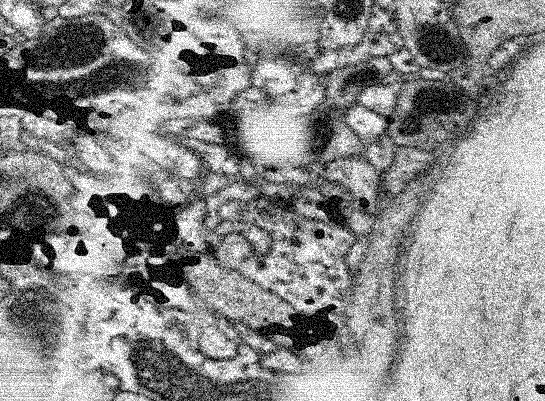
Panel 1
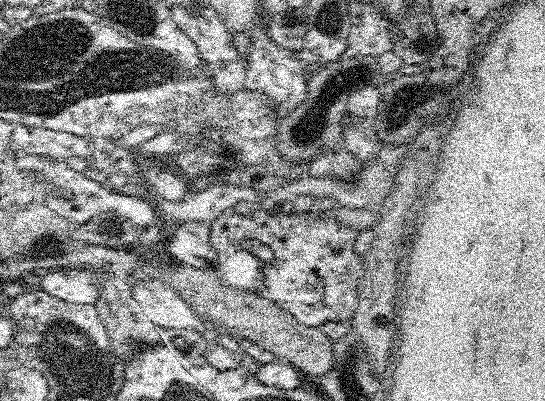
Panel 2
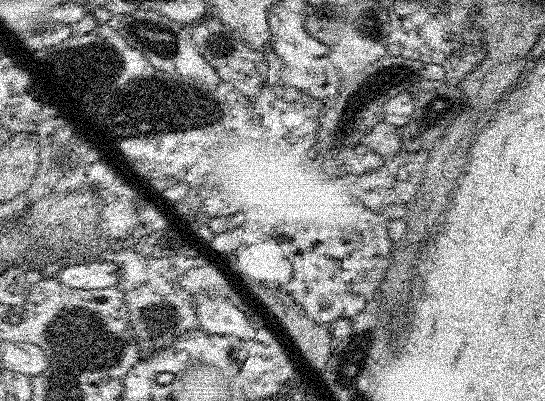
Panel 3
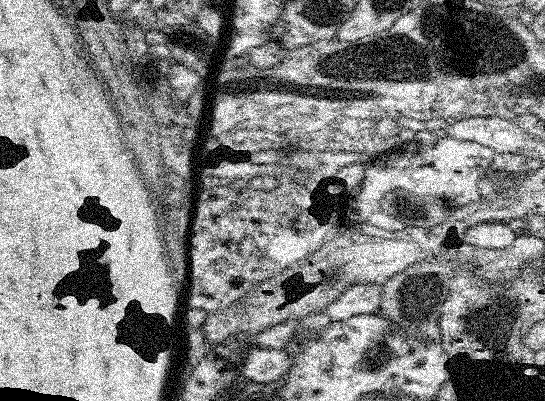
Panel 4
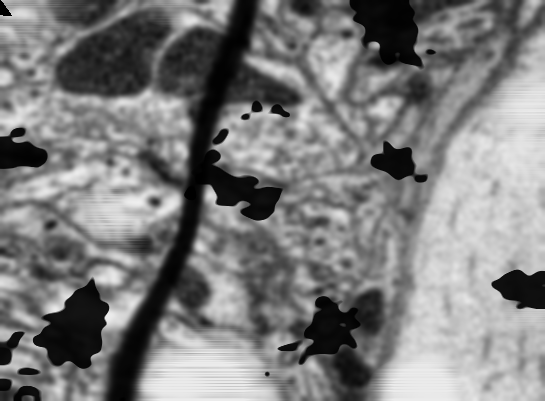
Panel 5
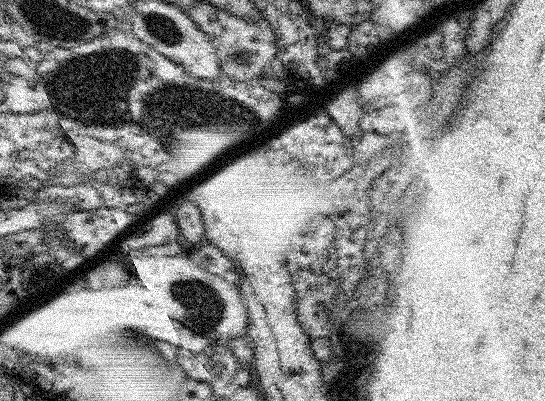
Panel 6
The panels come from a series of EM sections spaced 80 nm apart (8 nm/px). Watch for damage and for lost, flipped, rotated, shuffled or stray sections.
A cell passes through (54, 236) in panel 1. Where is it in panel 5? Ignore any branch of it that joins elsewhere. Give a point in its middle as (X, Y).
(104, 274)

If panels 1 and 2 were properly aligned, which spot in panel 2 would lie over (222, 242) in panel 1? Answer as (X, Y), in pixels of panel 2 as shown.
(226, 260)

